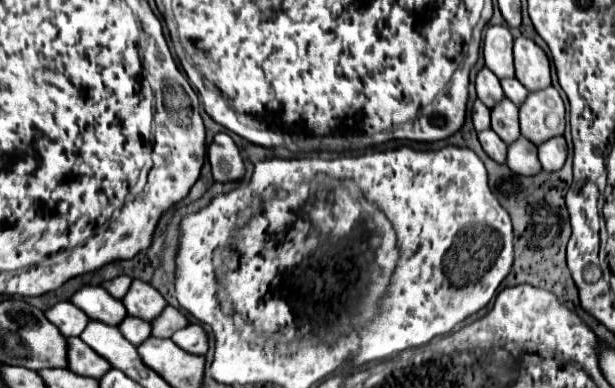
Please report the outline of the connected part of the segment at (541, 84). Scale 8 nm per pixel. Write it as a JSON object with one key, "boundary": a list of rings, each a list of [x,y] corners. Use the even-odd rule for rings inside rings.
{"boundary":[[[517,38],[513,46],[515,54],[515,76],[525,84],[529,92],[545,90],[551,86],[549,58],[547,54],[529,38]]]}

